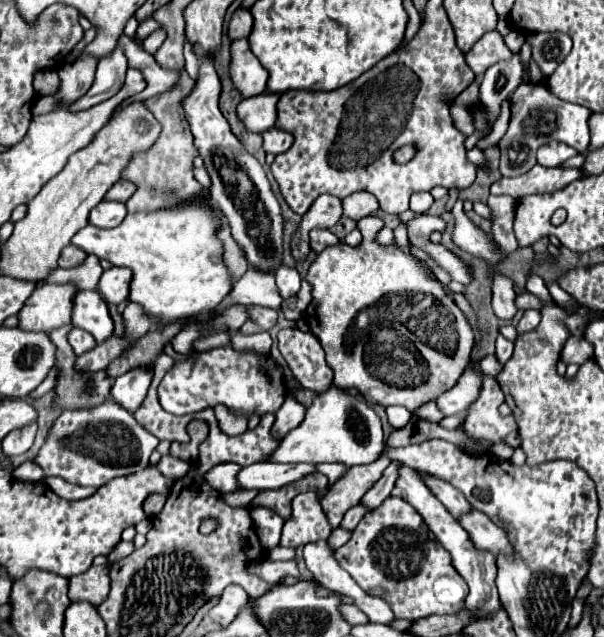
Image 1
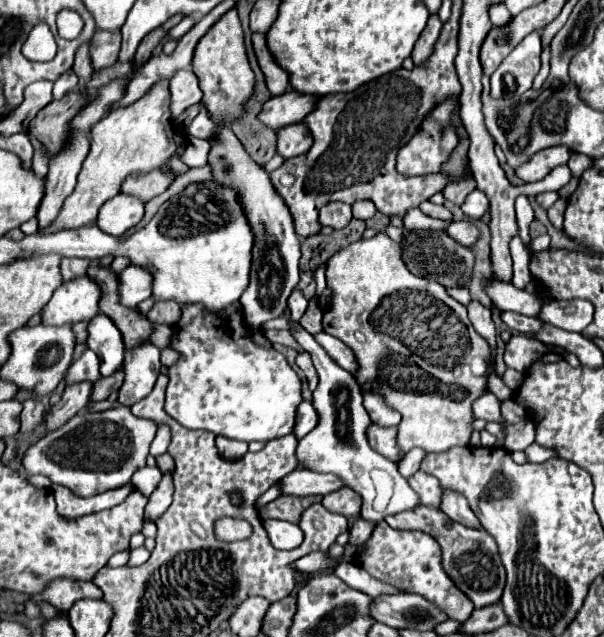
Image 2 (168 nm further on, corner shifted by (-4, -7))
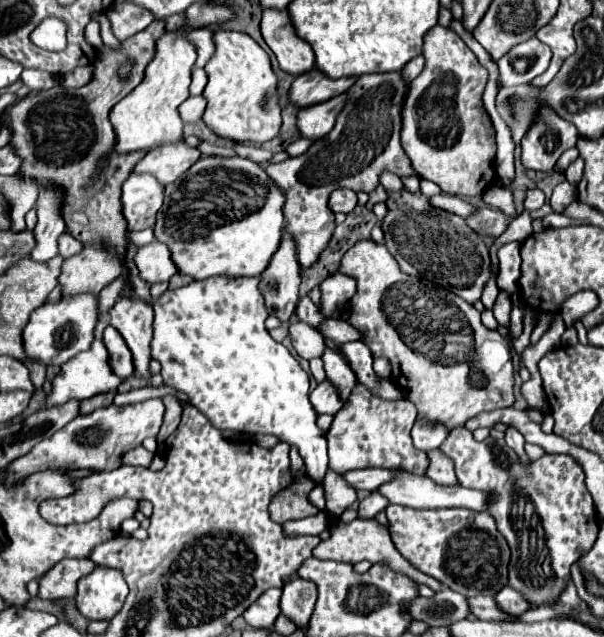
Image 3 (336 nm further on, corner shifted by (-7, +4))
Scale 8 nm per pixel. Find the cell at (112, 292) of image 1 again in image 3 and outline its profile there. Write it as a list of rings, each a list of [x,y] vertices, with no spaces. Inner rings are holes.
[[[153,241],[149,245],[139,247],[135,255],[135,263],[139,267],[141,279],[147,283],[169,281],[179,271],[171,261],[171,251],[161,241]]]

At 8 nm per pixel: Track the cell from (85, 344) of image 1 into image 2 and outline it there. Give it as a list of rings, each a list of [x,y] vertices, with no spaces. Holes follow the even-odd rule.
[[[86,348],[84,354],[68,368],[68,372],[66,372],[66,384],[80,382],[80,380],[92,380],[92,382],[96,382],[100,378],[98,366],[100,366],[98,356],[90,348]]]

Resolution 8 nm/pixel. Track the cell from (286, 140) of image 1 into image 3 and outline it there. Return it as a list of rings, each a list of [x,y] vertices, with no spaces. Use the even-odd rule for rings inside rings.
[[[347,93],[301,109],[299,119],[297,119],[297,127],[299,127],[301,135],[307,139],[325,137],[333,129],[335,117],[337,117],[339,109],[343,109],[345,103],[347,103]]]

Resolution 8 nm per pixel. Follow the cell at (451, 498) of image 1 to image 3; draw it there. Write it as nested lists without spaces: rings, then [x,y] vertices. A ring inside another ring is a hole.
[[[357,383],[351,391],[351,397],[343,405],[327,431],[329,443],[329,469],[337,473],[347,473],[353,469],[367,469],[367,467],[401,467],[415,475],[425,475],[427,469],[427,455],[415,449],[411,441],[411,427],[415,423],[417,409],[407,399],[387,401],[383,397],[373,395],[365,385]]]

